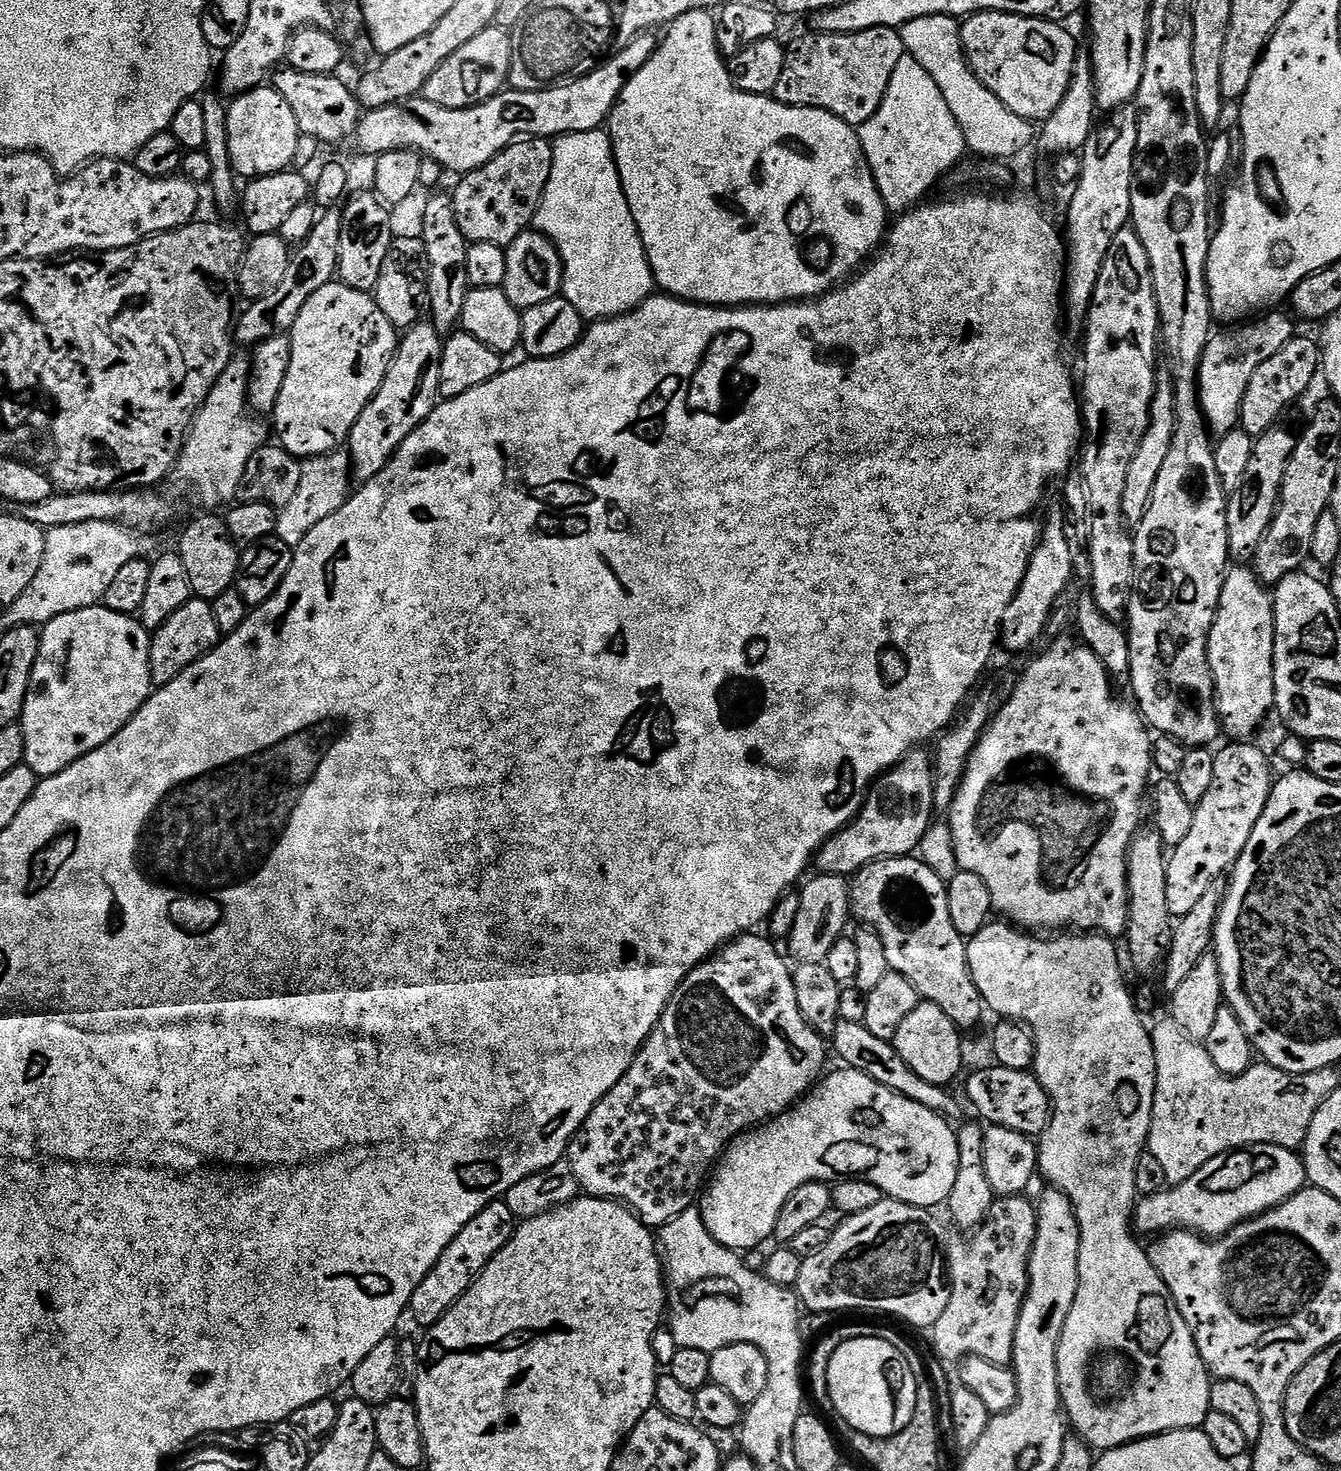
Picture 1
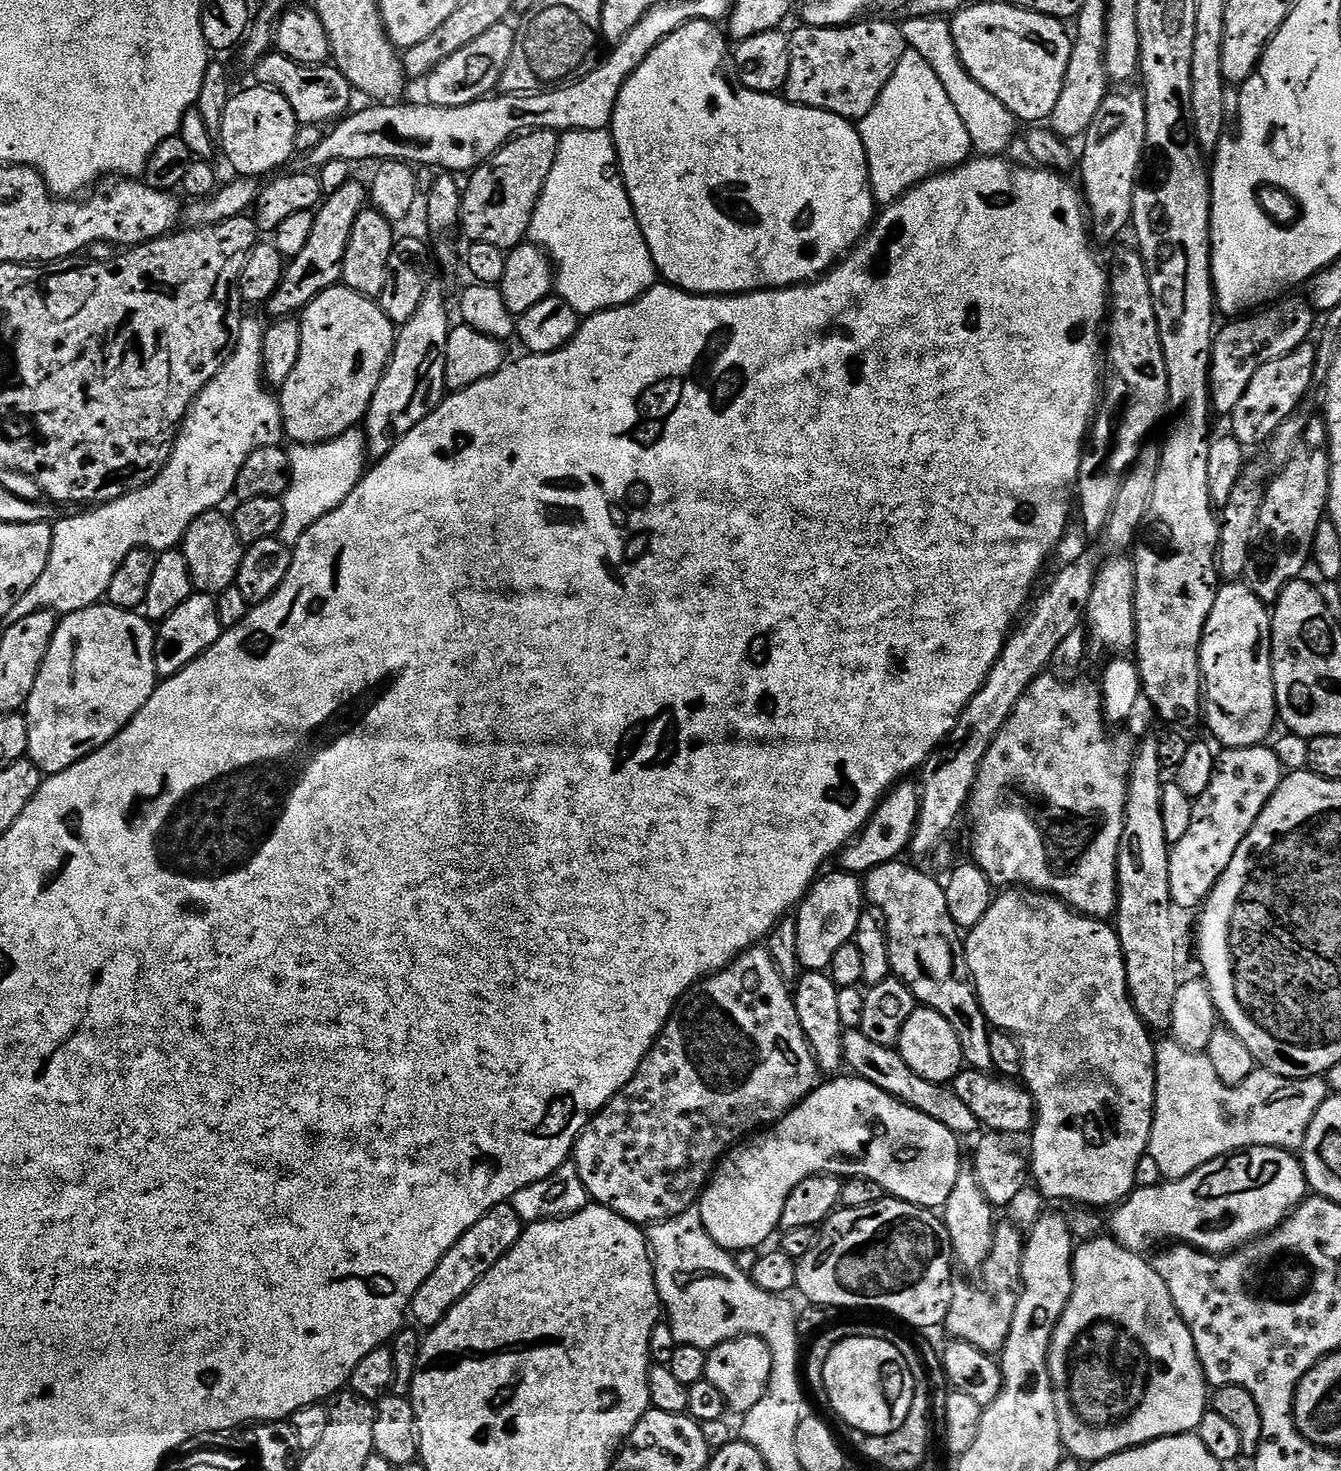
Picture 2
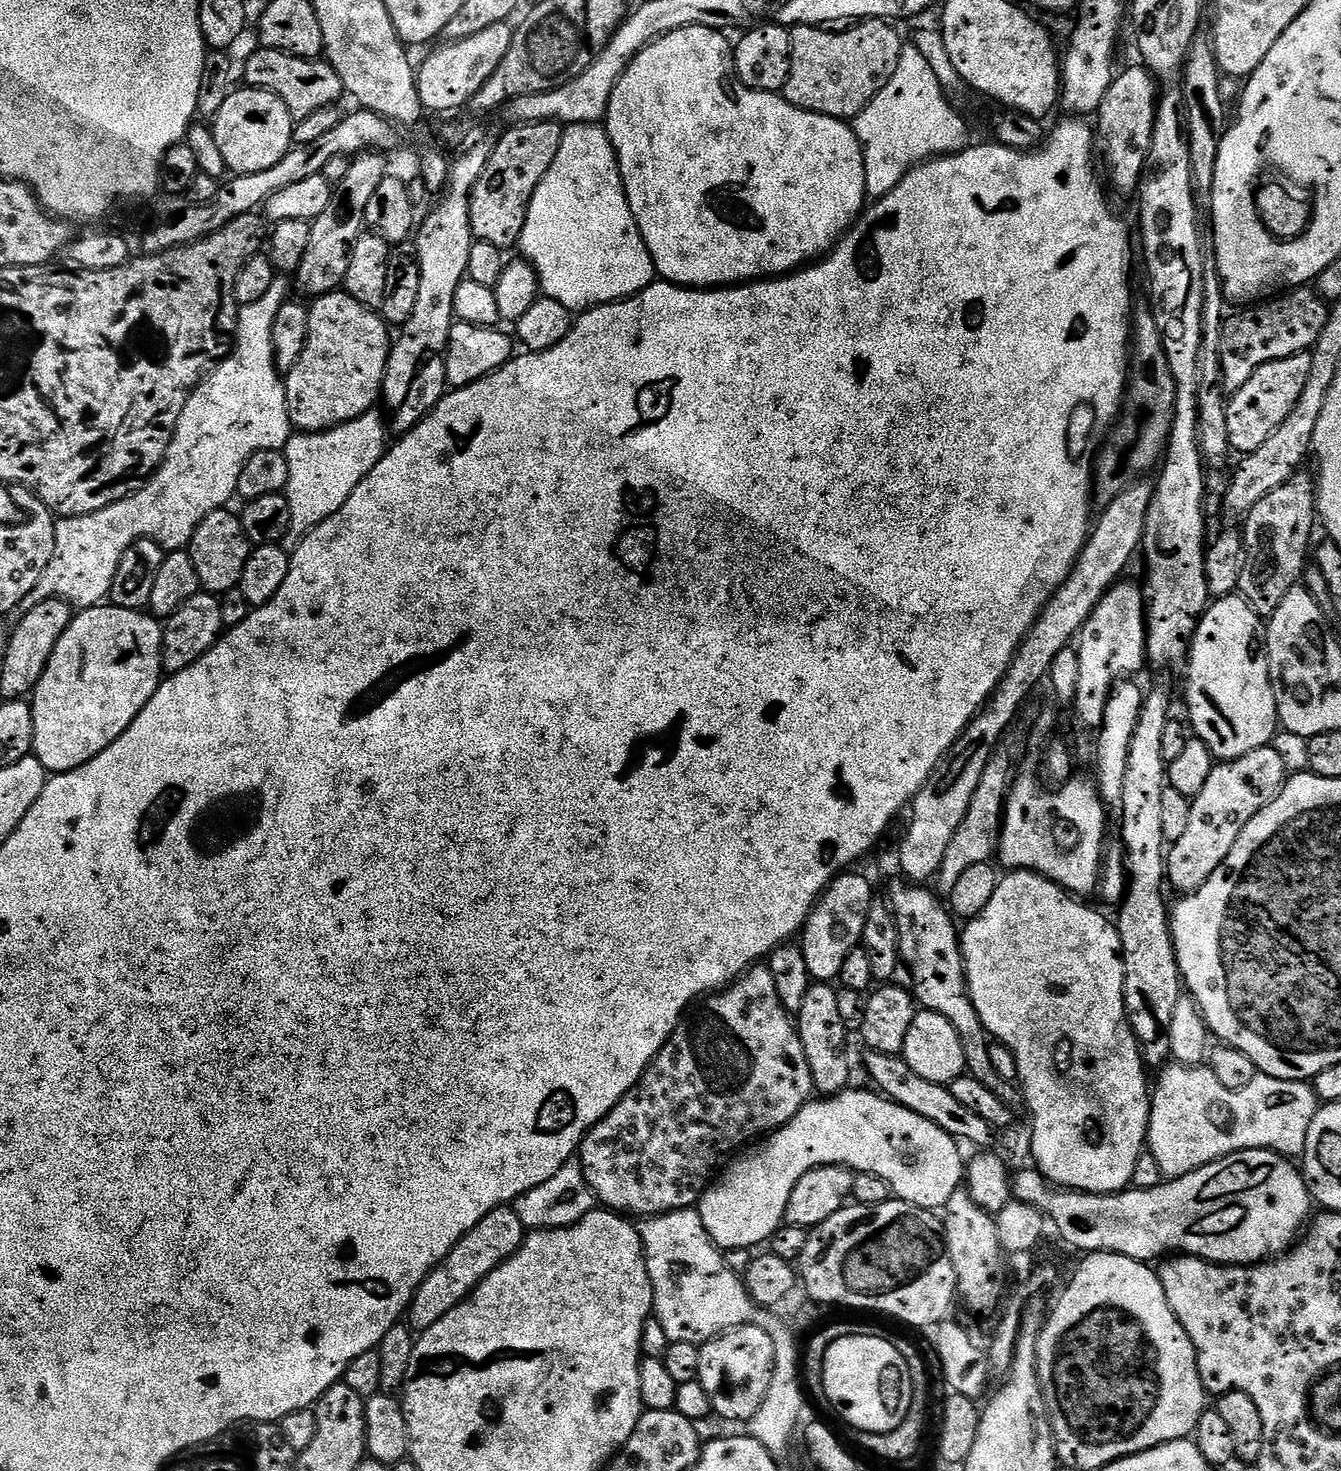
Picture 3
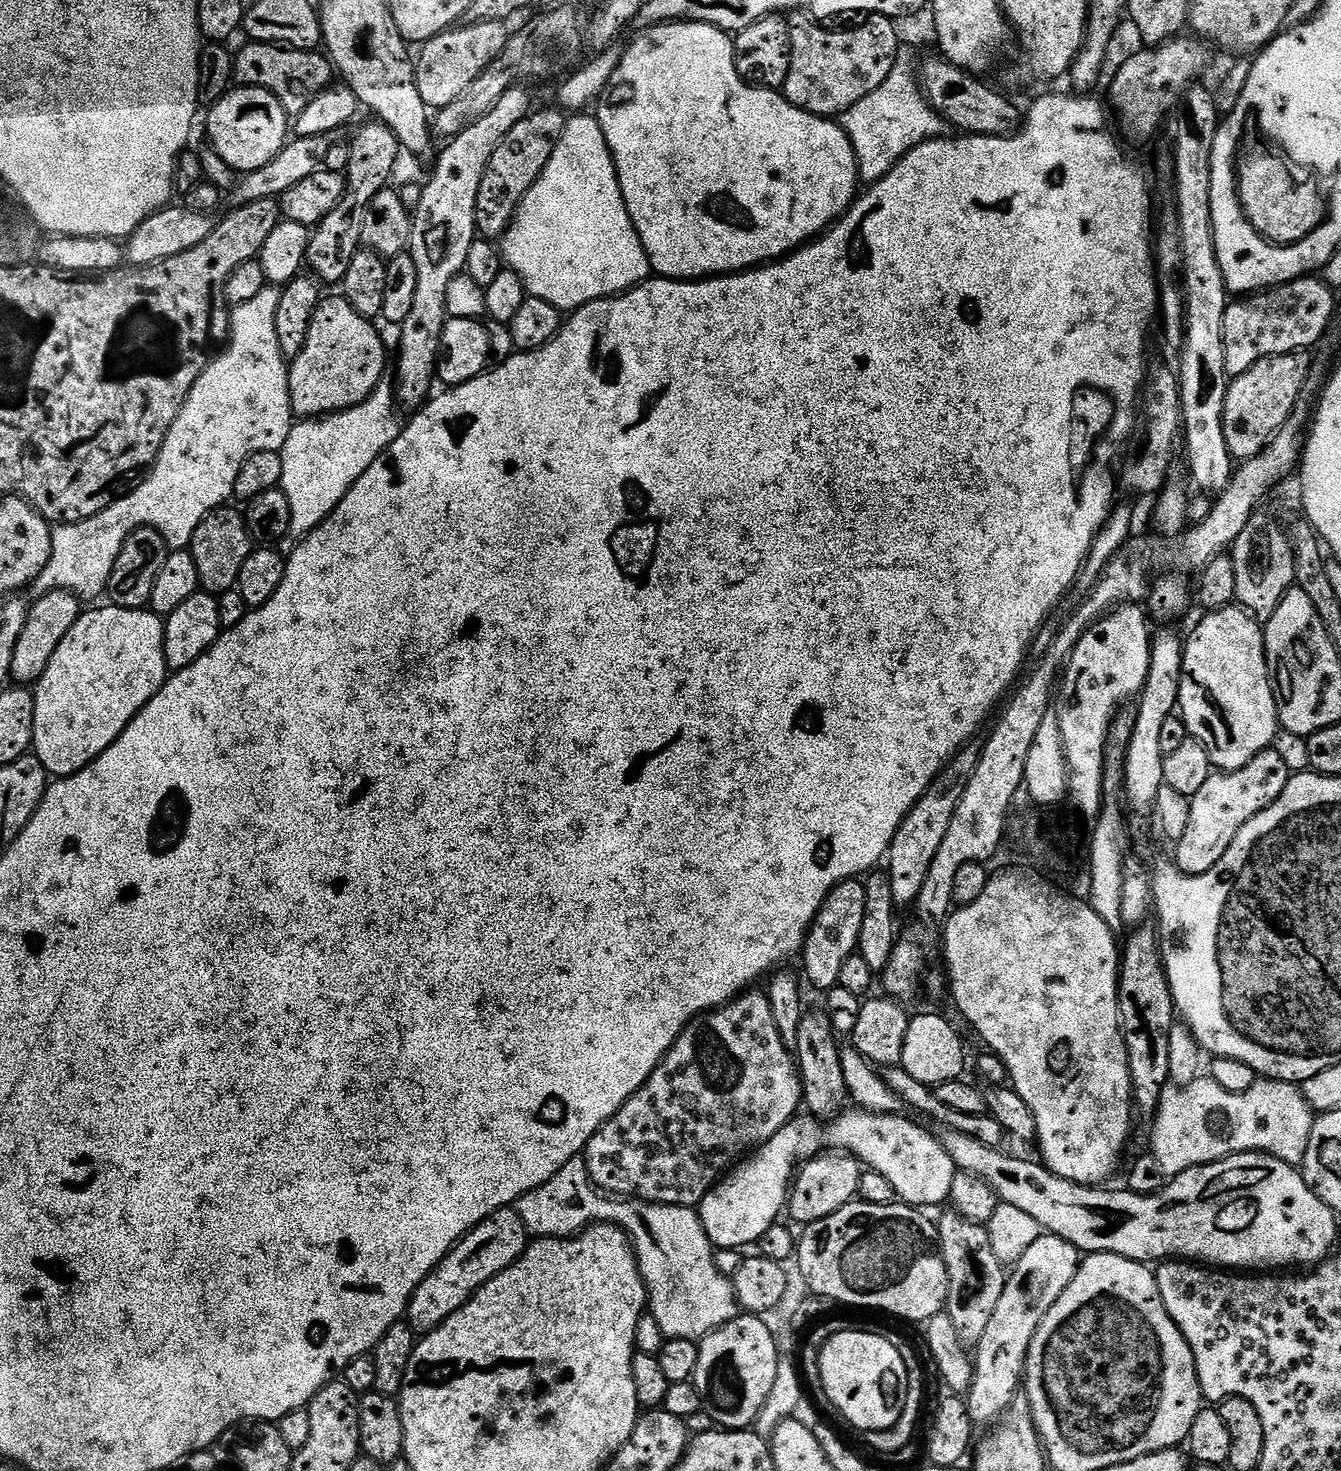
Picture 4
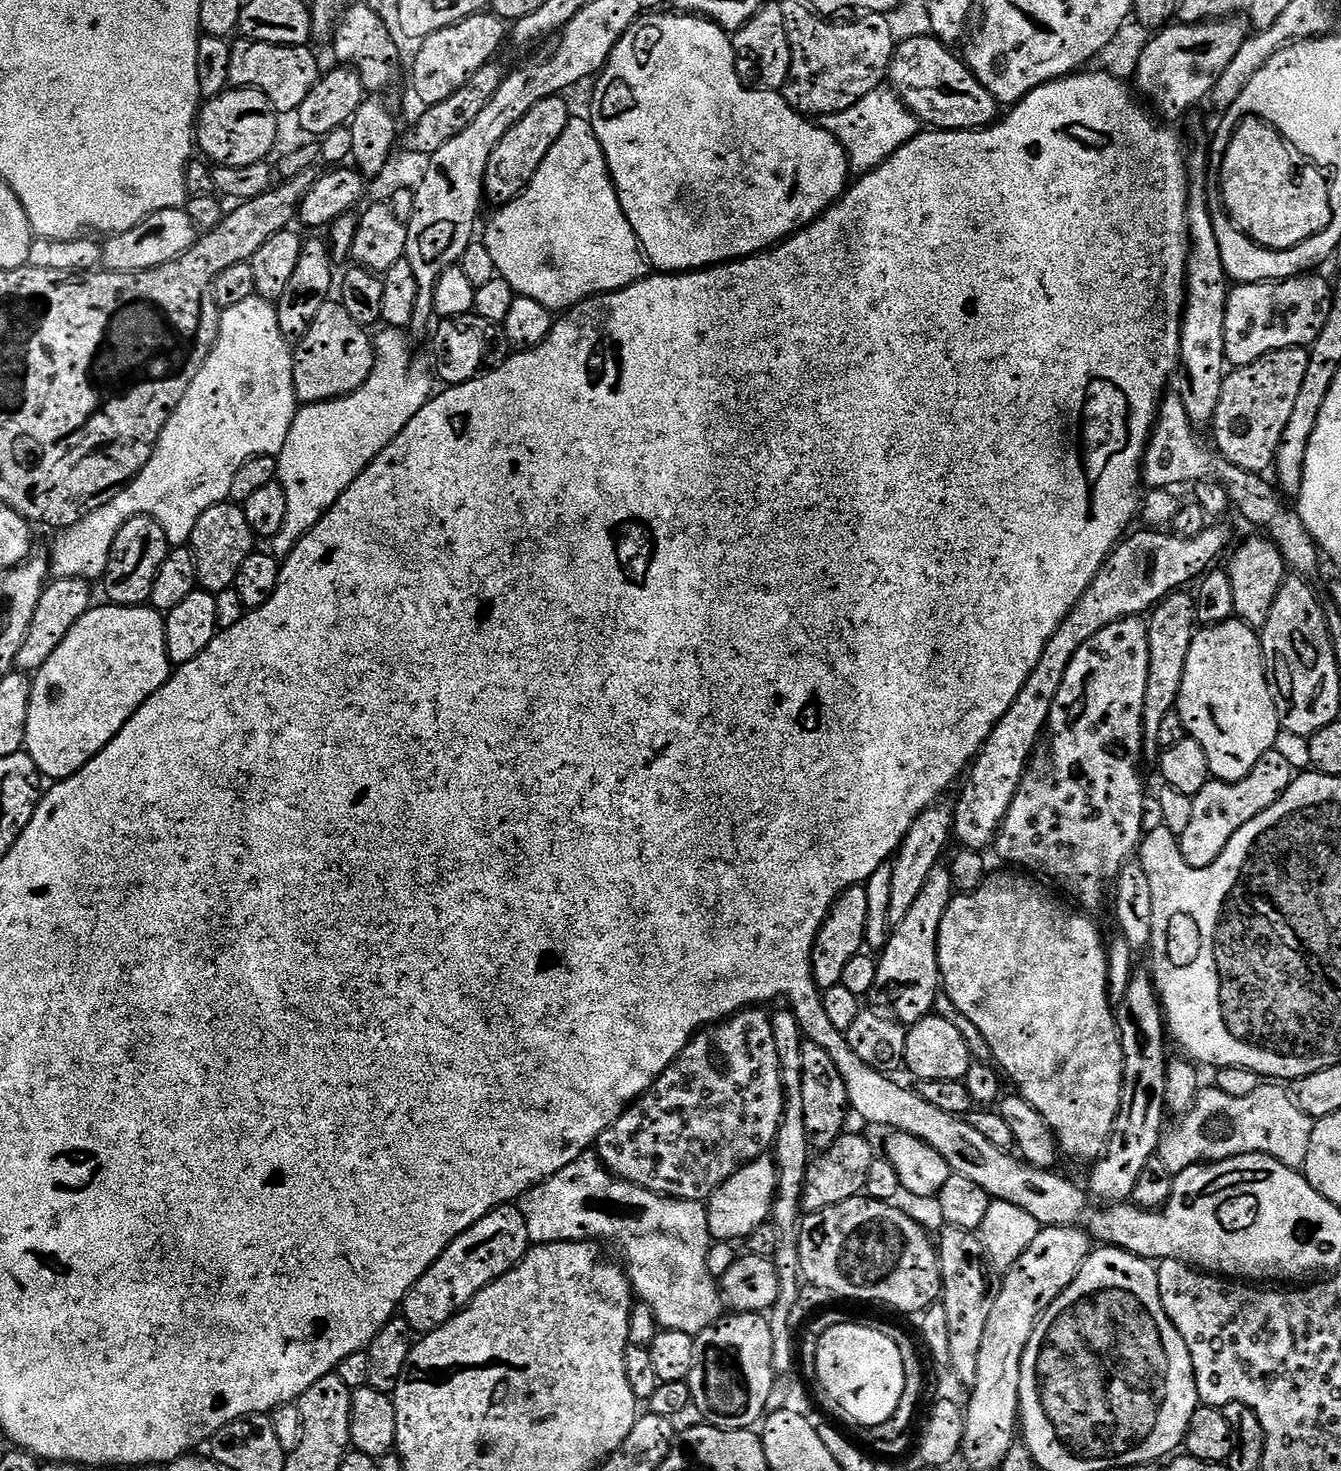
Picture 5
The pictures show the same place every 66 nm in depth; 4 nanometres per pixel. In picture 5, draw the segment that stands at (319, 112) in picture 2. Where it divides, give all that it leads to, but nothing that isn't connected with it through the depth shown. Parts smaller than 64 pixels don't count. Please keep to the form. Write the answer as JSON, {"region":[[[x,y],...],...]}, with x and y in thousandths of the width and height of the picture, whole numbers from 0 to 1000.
{"region":[[[181,26],[177,28],[173,30],[172,37],[171,58],[173,60],[189,60],[198,64],[198,67],[206,73],[207,77],[221,75],[240,51],[240,46],[239,46],[235,37],[232,35],[232,32],[214,33]]]}

